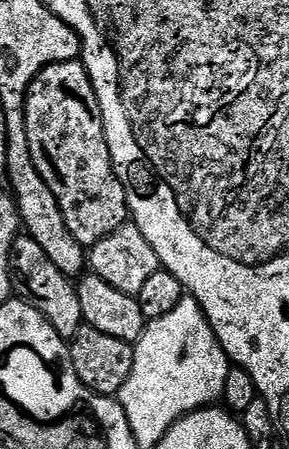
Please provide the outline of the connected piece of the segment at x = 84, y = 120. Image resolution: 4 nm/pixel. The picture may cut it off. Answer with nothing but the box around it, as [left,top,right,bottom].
[25,62,128,249]

